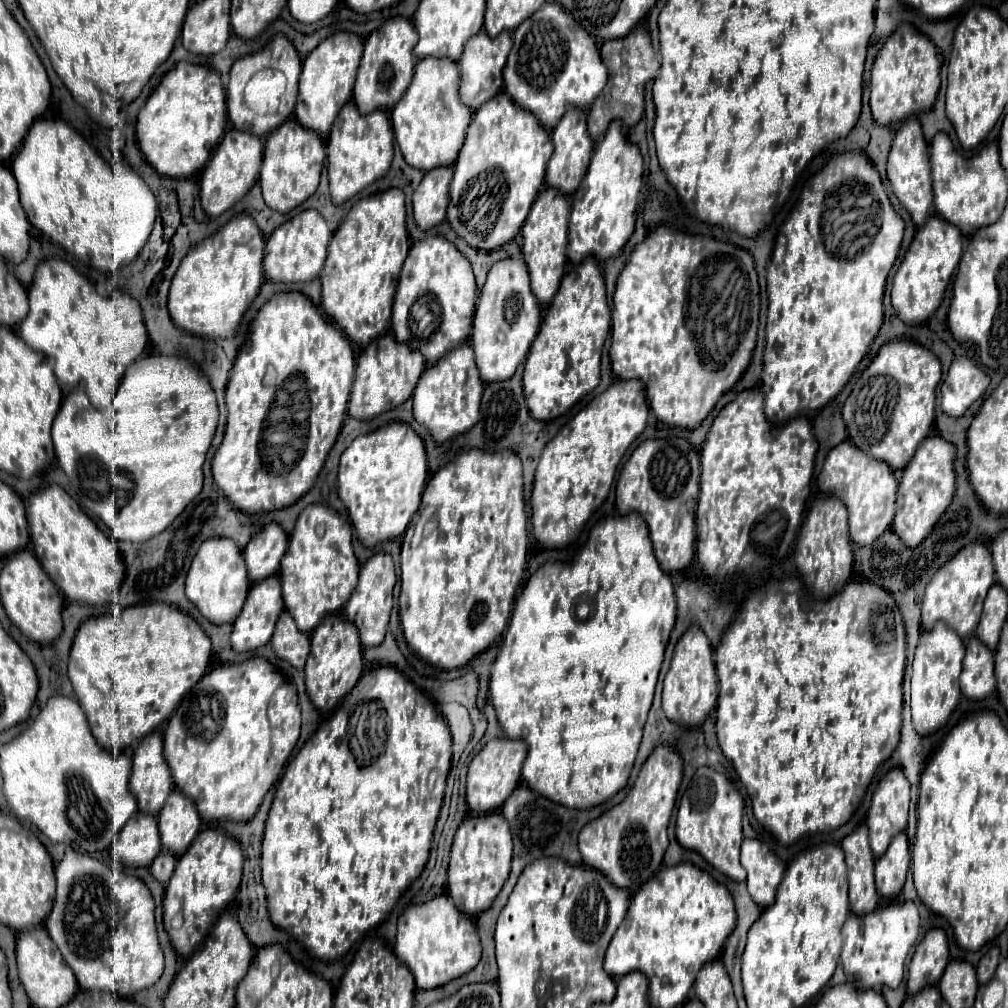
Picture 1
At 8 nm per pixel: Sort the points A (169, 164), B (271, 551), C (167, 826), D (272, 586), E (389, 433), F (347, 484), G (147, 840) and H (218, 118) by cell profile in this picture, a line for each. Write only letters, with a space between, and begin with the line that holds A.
A H
B
C
D
E F
G

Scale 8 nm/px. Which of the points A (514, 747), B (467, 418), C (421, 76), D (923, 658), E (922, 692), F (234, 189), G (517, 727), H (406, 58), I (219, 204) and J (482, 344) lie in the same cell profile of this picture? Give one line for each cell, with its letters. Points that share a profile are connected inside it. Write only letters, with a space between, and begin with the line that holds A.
A
B
C
D E
F I
G
H
J

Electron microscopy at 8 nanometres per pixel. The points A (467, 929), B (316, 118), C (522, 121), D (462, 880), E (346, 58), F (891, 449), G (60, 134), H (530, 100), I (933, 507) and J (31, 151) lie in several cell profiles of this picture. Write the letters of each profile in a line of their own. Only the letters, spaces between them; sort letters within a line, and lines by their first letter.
A
B E
C
D
F
G J
H
I

